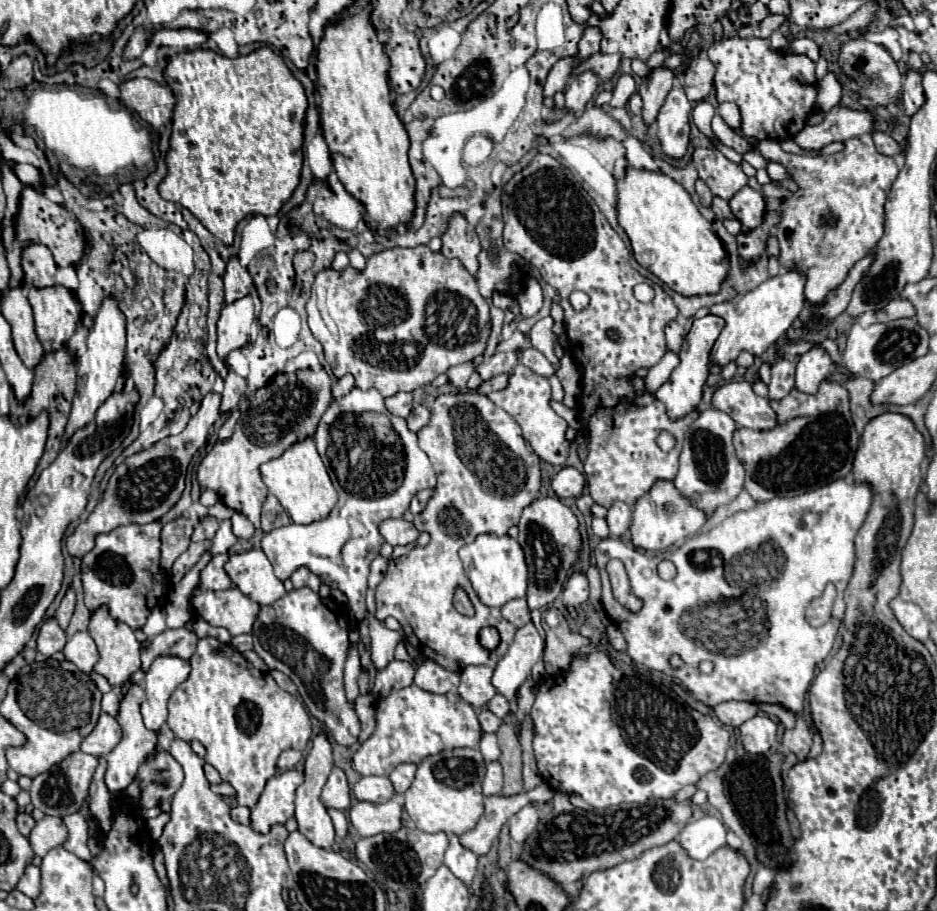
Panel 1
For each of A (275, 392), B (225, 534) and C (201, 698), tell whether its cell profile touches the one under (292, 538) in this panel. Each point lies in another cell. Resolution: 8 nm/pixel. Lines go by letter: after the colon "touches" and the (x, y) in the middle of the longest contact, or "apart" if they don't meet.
A: touches (320, 418)
B: apart
C: apart

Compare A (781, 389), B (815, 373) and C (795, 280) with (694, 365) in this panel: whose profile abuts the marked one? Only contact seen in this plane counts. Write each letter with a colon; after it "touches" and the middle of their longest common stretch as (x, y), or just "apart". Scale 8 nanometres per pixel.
A: apart
B: apart
C: touches (719, 334)

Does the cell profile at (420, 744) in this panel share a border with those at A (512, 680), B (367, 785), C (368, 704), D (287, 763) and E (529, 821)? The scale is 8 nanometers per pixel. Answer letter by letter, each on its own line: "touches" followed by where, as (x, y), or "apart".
A: apart
B: touches (375, 775)
C: touches (375, 723)
D: apart
E: apart

